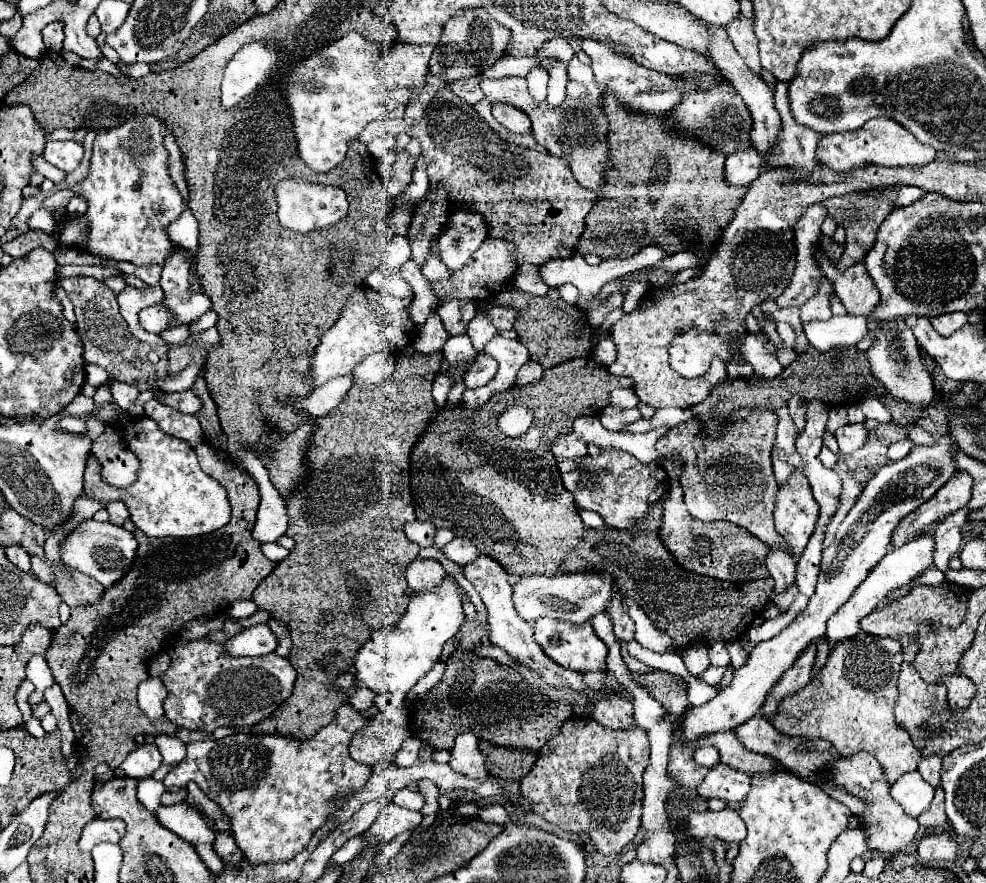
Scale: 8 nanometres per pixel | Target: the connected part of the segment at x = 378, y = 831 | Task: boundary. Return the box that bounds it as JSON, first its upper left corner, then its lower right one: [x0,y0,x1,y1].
[367,803,423,845]

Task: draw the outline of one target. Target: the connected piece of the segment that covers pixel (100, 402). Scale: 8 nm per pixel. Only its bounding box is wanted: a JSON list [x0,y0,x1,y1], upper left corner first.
[79,383,115,419]

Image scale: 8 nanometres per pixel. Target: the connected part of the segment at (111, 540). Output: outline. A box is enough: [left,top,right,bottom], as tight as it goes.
[59,519,137,587]

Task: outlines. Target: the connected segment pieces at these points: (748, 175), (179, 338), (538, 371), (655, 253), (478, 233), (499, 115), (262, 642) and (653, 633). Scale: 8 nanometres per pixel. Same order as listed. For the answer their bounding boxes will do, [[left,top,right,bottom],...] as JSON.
[[725,149,763,187],[160,325,189,345],[515,361,543,389],[537,247,665,311],[439,209,487,271],[493,105,531,135],[223,625,277,657],[625,599,673,653]]

